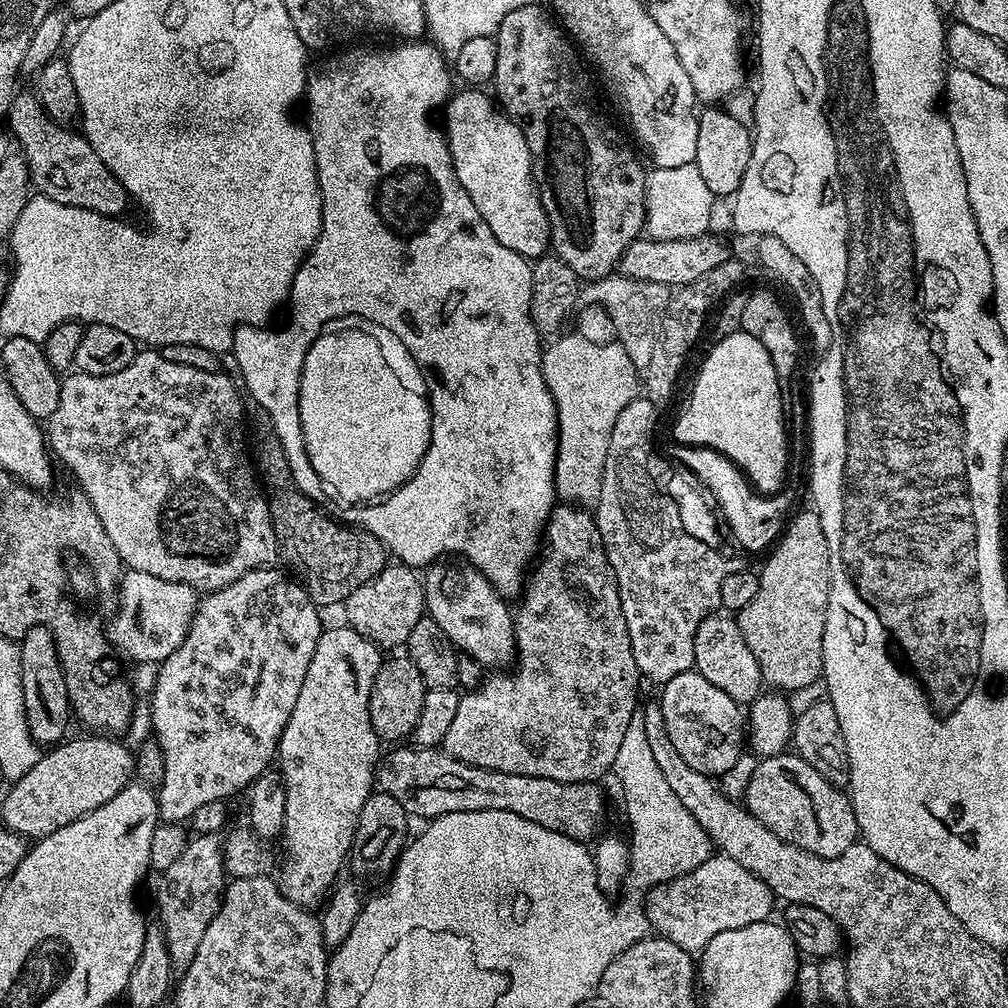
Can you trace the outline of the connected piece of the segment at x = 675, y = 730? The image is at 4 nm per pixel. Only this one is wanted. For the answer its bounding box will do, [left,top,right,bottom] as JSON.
[658,671,746,778]

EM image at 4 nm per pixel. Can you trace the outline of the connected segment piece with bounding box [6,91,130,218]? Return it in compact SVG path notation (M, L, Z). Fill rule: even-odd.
M21 91L8 110L7 127L20 143L19 151L28 163L28 179L39 195L66 206L84 208L109 218L120 218L125 214L130 197L128 191L113 178L112 171L98 158L94 146L79 131L51 120L31 91Z

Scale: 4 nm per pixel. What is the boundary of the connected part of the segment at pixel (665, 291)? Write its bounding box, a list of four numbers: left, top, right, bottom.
[583,274,669,370]

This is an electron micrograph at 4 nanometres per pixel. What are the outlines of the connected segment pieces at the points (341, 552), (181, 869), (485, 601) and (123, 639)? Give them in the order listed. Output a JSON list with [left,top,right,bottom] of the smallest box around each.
[[242,392,386,606],[156,835,226,970],[422,558,516,670],[106,570,198,664]]

